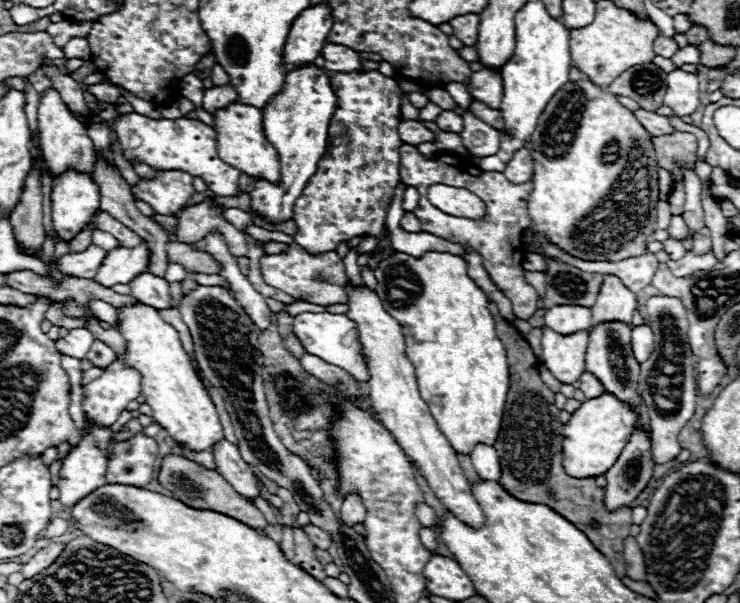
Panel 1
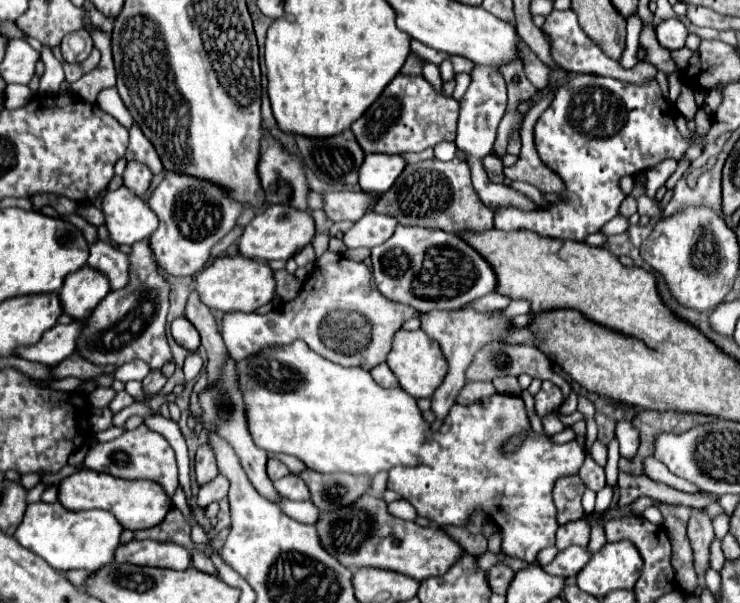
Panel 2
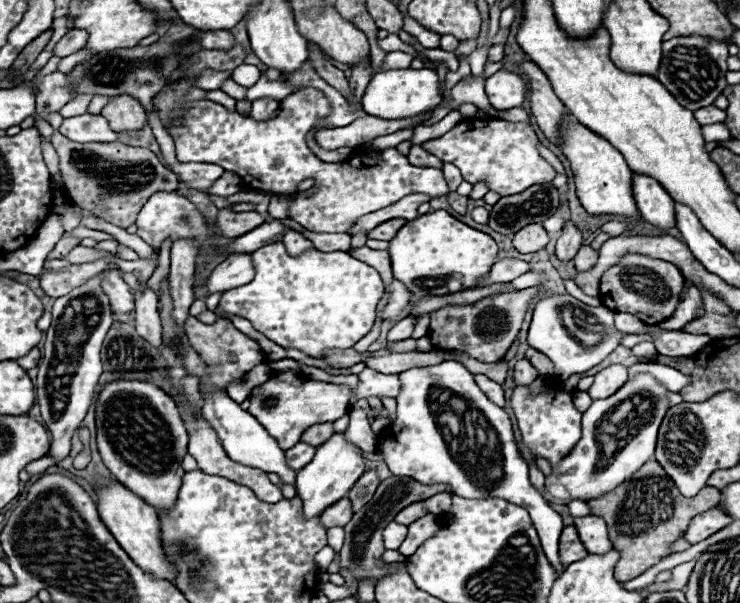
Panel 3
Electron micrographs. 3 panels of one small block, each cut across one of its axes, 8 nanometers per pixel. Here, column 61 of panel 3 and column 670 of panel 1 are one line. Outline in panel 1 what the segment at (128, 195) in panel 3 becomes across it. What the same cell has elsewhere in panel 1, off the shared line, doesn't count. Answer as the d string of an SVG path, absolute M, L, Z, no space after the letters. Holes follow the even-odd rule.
M674 132L668 136L652 136L652 146L656 150L656 162L660 168L672 170L674 160L684 164L694 164L696 160L696 138L688 132Z

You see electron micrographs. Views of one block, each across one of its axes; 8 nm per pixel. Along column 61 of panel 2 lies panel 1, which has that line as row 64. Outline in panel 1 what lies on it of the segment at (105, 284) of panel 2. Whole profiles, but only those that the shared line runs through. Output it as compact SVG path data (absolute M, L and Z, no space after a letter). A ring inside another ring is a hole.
M316 4L292 24L288 36L288 48L284 48L284 60L290 66L314 62L326 42L326 34L332 28L332 10L328 4Z

